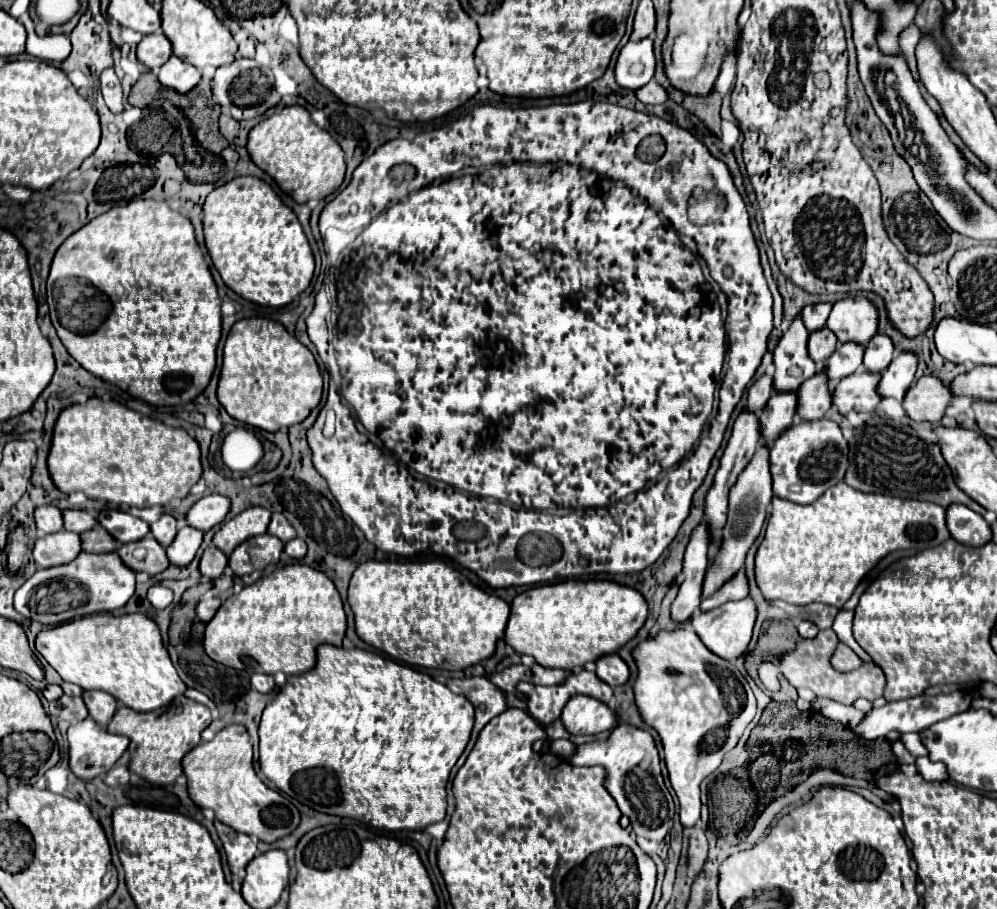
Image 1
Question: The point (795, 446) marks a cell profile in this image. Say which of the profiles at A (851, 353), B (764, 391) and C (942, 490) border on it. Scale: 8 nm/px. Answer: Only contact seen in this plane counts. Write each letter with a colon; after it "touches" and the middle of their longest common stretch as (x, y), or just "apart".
A: apart
B: apart
C: touches (847, 458)

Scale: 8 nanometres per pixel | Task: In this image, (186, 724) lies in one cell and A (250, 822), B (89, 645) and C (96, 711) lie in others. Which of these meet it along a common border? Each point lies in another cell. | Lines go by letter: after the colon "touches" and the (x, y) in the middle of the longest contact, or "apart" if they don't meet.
A: touches (186, 754)
B: touches (134, 709)
C: touches (114, 713)

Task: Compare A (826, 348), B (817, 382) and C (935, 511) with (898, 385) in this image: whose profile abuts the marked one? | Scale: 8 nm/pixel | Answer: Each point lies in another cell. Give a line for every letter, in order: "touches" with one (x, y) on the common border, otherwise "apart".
A: apart
B: apart
C: apart

